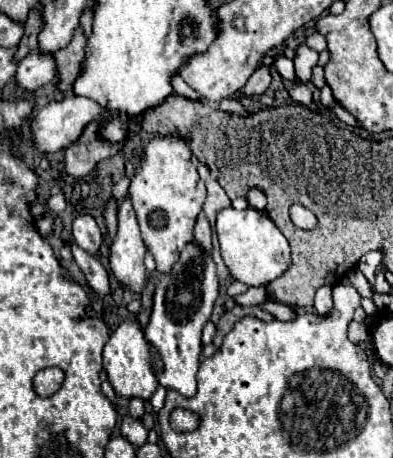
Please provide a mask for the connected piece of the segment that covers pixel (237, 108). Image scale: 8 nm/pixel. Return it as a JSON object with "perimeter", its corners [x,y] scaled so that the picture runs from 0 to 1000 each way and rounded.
{"perimeter":[[[578,214],[578,218],[562,218],[562,227],[557,227],[557,240],[567,240],[567,245],[583,245],[583,249],[608,249],[608,253],[623,253],[623,236],[603,223],[603,218],[593,218],[593,214]]]}

